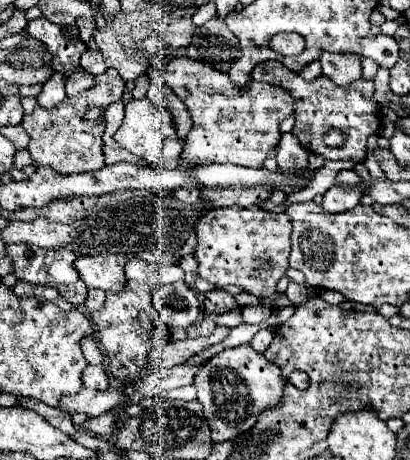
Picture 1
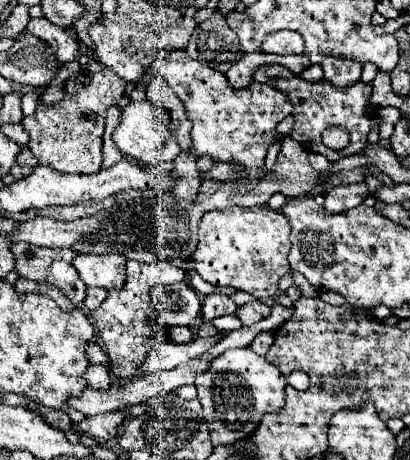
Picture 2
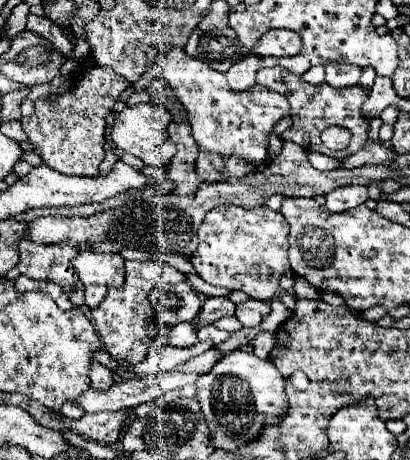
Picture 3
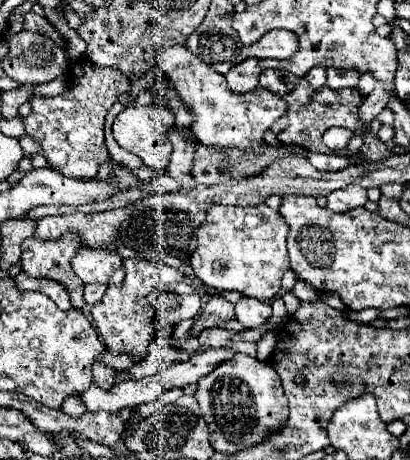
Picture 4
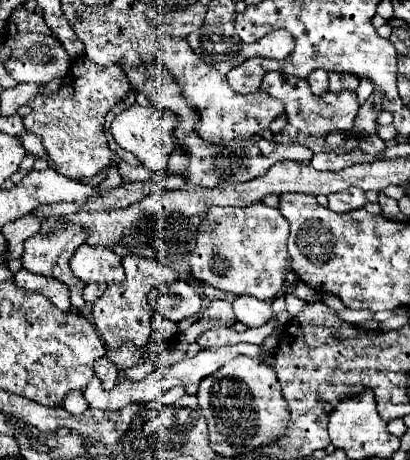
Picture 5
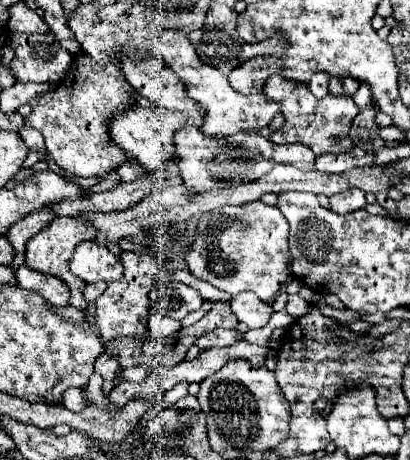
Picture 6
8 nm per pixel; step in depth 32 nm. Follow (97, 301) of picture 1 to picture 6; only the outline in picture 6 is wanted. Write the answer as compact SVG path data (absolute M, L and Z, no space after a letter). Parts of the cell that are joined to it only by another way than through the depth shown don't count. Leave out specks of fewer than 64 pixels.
M94 282L94 284L86 284L86 290L84 290L84 298L88 302L94 302L102 292L106 290L106 284L104 282Z

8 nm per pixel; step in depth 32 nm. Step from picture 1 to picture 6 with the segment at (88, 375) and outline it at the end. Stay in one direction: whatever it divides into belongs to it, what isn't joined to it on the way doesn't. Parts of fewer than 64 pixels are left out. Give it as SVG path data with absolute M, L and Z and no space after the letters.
M102 352L96 360L96 372L102 374L104 378L104 386L102 386L102 392L108 396L108 392L112 390L112 380L116 378L116 374L120 372L120 364L118 360L110 354L110 352Z

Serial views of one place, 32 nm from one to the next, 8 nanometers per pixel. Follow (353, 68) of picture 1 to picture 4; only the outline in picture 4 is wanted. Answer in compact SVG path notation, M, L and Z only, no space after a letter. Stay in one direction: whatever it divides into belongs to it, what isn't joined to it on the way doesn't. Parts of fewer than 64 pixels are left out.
M328 68L328 88L342 90L342 88L356 88L360 76L356 72L336 72L336 68Z

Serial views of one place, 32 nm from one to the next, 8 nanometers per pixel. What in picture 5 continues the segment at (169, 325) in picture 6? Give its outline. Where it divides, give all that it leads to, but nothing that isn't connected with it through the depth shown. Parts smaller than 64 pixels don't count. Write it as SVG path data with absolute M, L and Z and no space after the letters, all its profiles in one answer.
M154 313L151 318L152 340L169 340L175 336L178 330L178 323L165 319L158 313Z

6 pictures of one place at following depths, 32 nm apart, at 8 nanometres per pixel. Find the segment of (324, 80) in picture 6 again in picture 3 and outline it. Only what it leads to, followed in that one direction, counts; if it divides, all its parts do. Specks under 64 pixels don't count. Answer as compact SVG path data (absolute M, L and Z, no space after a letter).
M324 66L310 68L302 78L304 78L306 82L310 82L312 86L320 86L320 84L324 84Z

